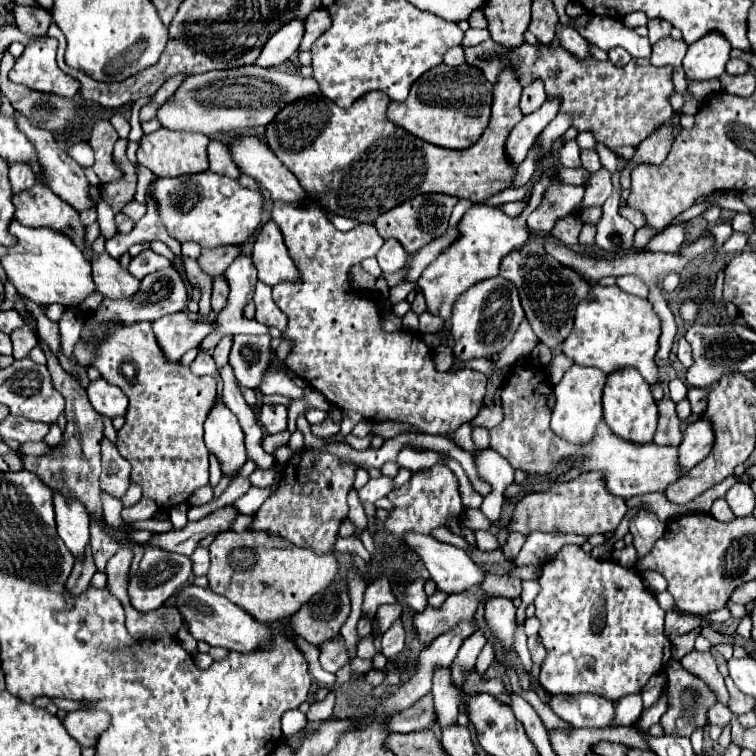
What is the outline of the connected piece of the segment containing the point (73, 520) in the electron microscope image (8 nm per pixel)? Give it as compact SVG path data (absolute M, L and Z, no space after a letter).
M61 493L53 495L53 503L59 537L69 547L75 559L83 559L89 543L89 513L85 511L85 507L81 507L81 503L71 501Z

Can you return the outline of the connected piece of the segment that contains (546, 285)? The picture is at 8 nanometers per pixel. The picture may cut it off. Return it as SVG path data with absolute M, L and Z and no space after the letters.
M531 239L525 243L523 249L511 251L501 261L499 275L511 281L519 289L525 317L531 329L535 331L537 339L545 343L549 349L559 347L563 339L569 337L569 331L573 329L573 315L575 315L577 303L589 297L591 283L585 281L585 277L577 275L577 271L561 265L551 255L547 255L541 239Z

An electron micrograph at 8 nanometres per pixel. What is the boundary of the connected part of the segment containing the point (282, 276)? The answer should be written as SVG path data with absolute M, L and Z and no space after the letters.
M267 221L253 245L253 265L259 271L259 281L267 285L277 285L283 281L299 281L301 273L297 271L279 227L273 221Z

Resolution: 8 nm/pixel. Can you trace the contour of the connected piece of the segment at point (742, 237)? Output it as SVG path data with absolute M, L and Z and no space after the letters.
M733 231L733 235L725 241L725 245L721 247L723 253L741 253L743 247L747 245L749 237L745 233L739 233L739 231Z

